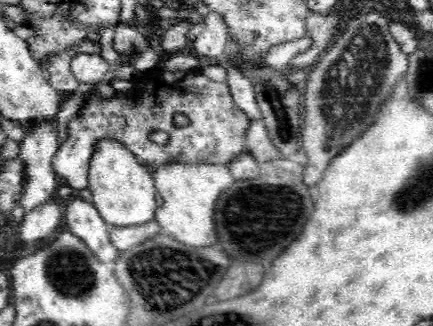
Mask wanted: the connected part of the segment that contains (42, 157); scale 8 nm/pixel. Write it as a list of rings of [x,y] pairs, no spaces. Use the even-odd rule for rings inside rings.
[[[57,118],[50,122],[41,120],[36,126],[26,130],[23,143],[18,147],[20,149],[20,160],[24,164],[25,182],[23,183],[22,207],[26,211],[50,201],[55,197],[59,185],[56,184],[56,172],[52,170],[52,162],[54,155],[59,149],[58,131],[57,131]]]

